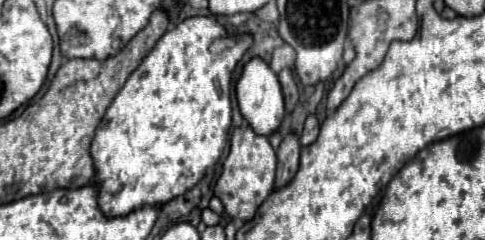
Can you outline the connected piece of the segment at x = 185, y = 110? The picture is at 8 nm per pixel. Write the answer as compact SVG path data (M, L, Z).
M211 16L185 18L157 40L155 48L127 78L107 108L91 144L95 180L99 184L99 206L107 216L123 216L145 204L165 204L193 188L205 170L219 160L231 128L231 74L253 44L253 38L247 34L237 36L237 44L223 52L211 52L211 42L225 36L229 36L227 30Z

